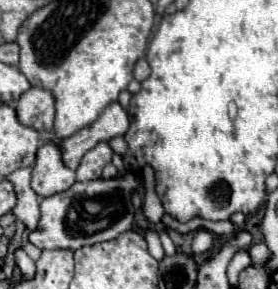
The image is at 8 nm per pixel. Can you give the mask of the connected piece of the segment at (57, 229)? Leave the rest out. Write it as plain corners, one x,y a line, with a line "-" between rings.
133,173
111,179
75,181
63,193
45,197
41,201
41,219
37,231
31,231
29,241
39,249
79,249
101,241
111,241
133,229
131,195
139,189
139,179

